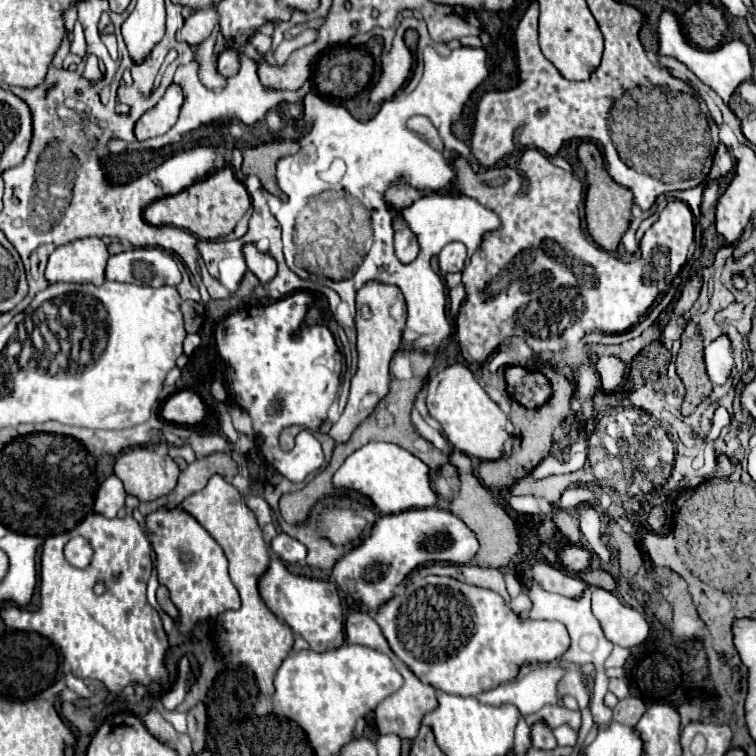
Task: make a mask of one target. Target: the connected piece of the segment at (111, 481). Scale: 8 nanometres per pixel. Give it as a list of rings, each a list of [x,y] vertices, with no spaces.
[[[110,475],[98,489],[94,511],[104,517],[114,519],[118,511],[124,507],[124,499],[126,499],[126,491],[122,487],[122,481],[116,475]]]

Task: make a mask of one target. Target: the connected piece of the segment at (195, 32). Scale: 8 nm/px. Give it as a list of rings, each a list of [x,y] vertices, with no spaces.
[[[212,7],[198,9],[184,21],[184,27],[178,31],[178,41],[186,41],[188,45],[198,45],[210,37],[216,23],[218,23],[216,9]]]

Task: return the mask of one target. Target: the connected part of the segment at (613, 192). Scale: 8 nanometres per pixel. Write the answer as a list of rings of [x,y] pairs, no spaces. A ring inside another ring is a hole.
[[[582,143],[578,149],[578,157],[586,167],[586,179],[588,179],[588,191],[586,191],[586,225],[592,239],[606,251],[614,253],[618,251],[620,239],[626,233],[630,221],[632,221],[632,191],[624,189],[622,185],[616,185],[612,177],[608,177],[608,171],[604,167],[600,151],[592,143]]]

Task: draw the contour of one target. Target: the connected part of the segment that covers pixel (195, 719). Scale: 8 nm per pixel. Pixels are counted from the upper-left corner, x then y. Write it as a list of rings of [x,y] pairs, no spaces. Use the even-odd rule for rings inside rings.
[[[198,703],[188,711],[188,731],[190,731],[194,755],[202,753],[206,747],[206,709],[202,703]]]

